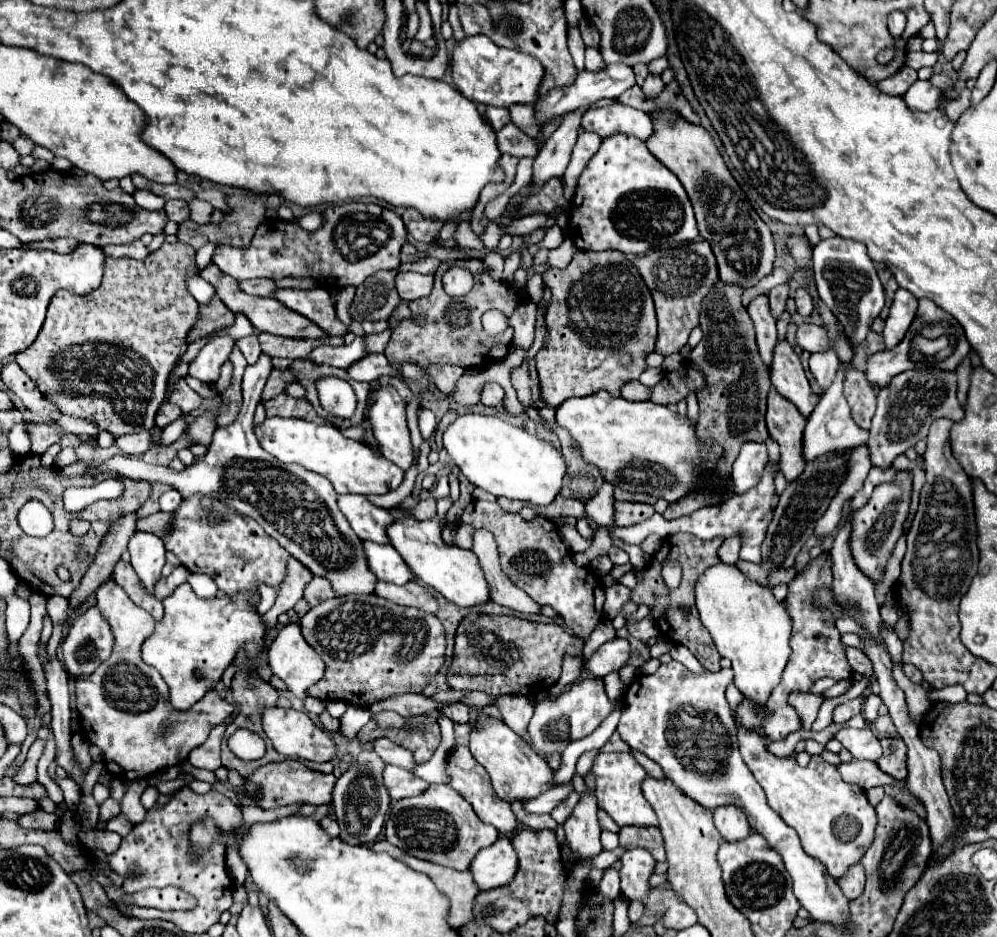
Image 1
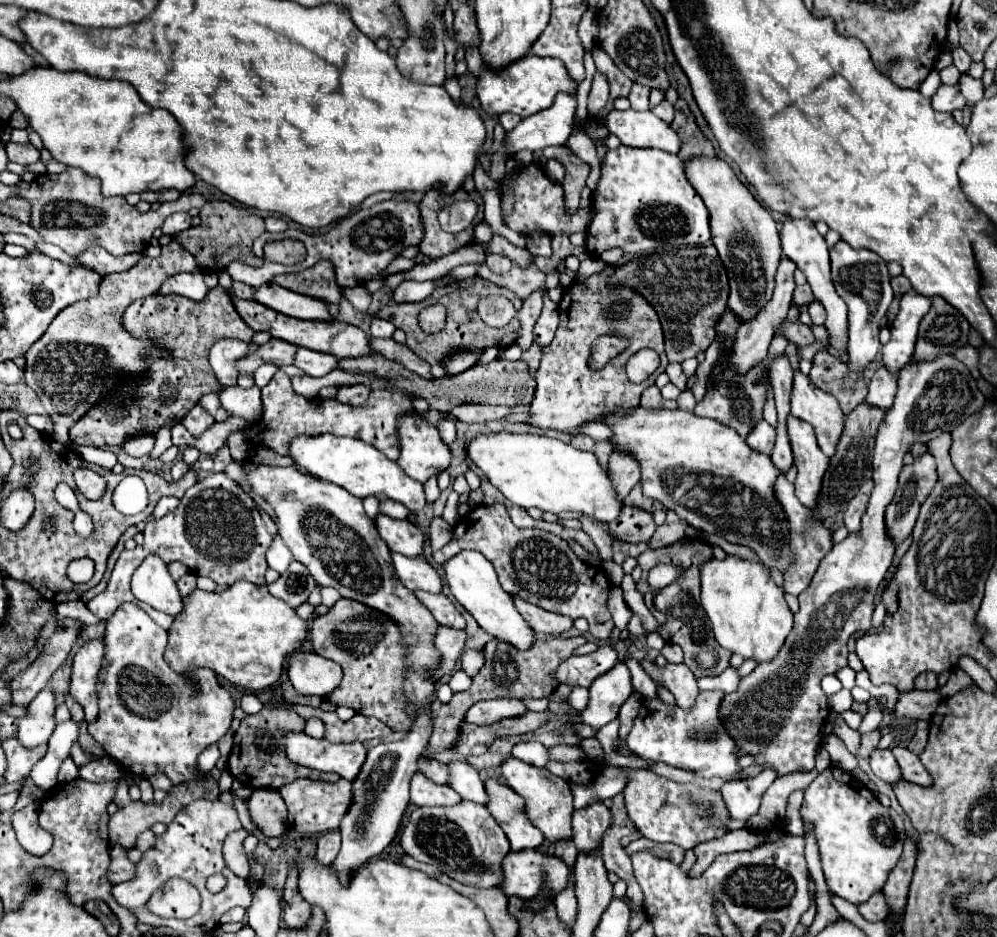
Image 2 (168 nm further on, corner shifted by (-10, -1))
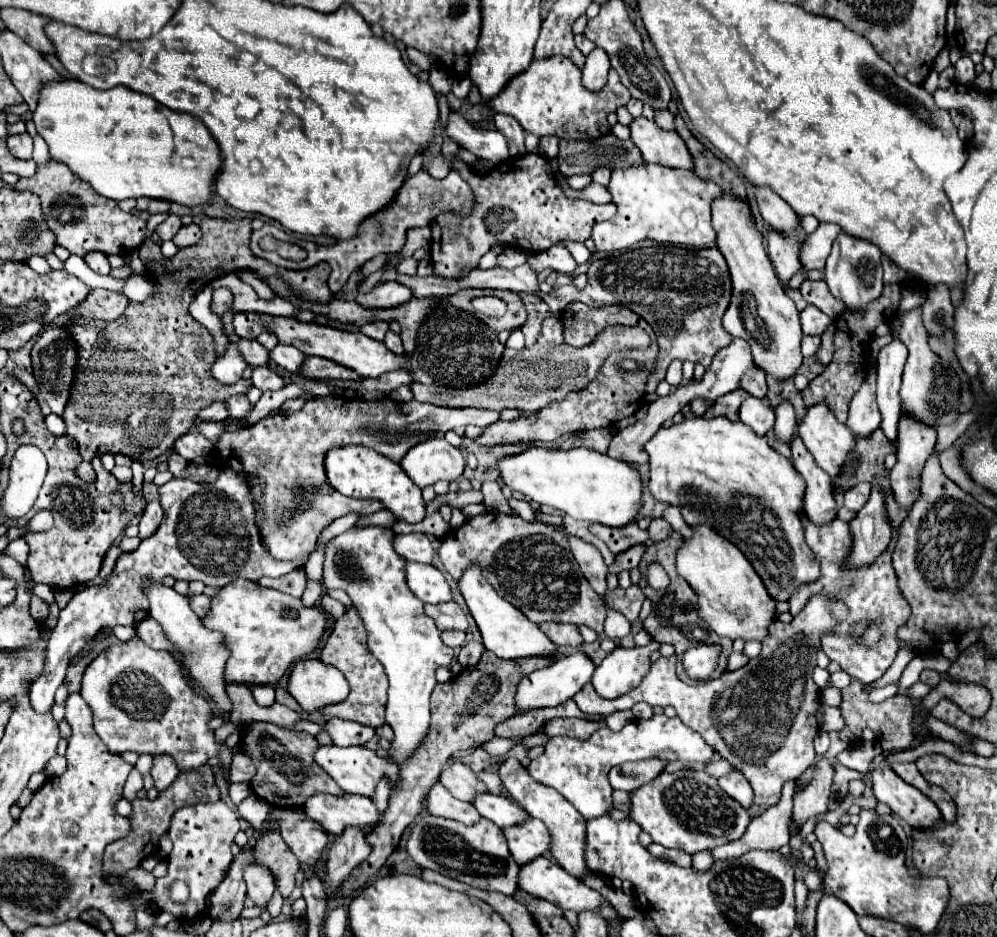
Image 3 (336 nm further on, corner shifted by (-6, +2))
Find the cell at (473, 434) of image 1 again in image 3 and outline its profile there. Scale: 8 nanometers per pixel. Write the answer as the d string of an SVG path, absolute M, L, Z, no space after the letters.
M530 446L522 454L500 460L500 478L512 490L522 492L538 504L558 508L576 520L596 522L610 528L622 528L636 522L642 506L642 480L638 470L632 464L592 448L548 450Z

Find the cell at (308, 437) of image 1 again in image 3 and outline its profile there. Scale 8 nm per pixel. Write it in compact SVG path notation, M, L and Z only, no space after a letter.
M346 446L332 448L326 454L326 474L332 488L350 498L370 498L382 502L382 506L392 512L396 520L416 524L426 516L426 502L422 500L422 490L402 472L400 464L390 458L372 452L364 446Z

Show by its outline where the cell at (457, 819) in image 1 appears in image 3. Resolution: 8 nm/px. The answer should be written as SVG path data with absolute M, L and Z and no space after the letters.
M426 814L412 826L406 850L422 868L430 868L474 888L496 890L506 896L512 896L518 890L520 866L510 856L502 830L486 818L482 818L476 826L464 826L456 820Z

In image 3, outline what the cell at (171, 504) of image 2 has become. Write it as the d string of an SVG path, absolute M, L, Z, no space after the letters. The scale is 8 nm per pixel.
M158 500L148 502L148 506L144 508L144 512L142 512L142 516L140 516L140 524L138 524L140 534L138 534L138 538L140 538L140 540L150 538L150 534L154 534L154 532L158 530L158 526L160 526L160 522L162 522L162 516L164 516L164 510L162 510L162 506L158 504Z

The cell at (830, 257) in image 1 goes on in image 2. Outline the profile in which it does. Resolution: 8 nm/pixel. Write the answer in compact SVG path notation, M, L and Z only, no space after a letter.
M838 241L830 249L832 261L832 281L838 295L848 305L848 323L850 323L850 341L848 341L848 375L844 377L844 389L852 391L858 381L858 375L874 361L880 351L878 331L880 321L886 315L892 303L892 287L890 287L890 273L876 253L868 249L852 249L846 241Z

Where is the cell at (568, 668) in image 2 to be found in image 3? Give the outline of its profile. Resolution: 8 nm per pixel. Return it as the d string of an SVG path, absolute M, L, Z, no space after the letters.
M576 652L570 656L562 656L558 662L524 676L516 688L516 698L514 698L516 700L516 714L526 712L526 710L534 710L534 708L554 708L554 706L566 702L586 682L590 682L592 672L594 672L592 660L584 652Z

